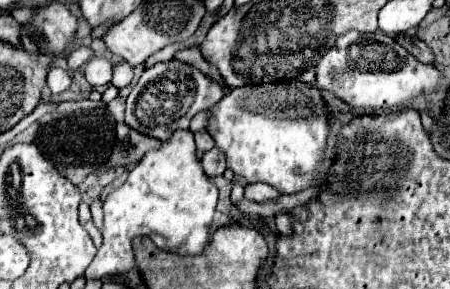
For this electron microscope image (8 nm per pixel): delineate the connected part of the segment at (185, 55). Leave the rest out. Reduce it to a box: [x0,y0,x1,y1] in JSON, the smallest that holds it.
[175,47,223,83]

